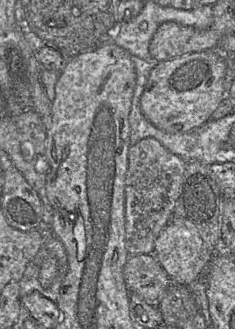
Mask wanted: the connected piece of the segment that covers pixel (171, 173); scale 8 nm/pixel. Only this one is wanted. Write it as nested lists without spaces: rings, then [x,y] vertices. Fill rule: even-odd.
[[[144,138],[129,148],[125,178],[125,246],[129,255],[153,254],[155,240],[169,223],[180,196],[187,162],[171,153],[155,138]]]

